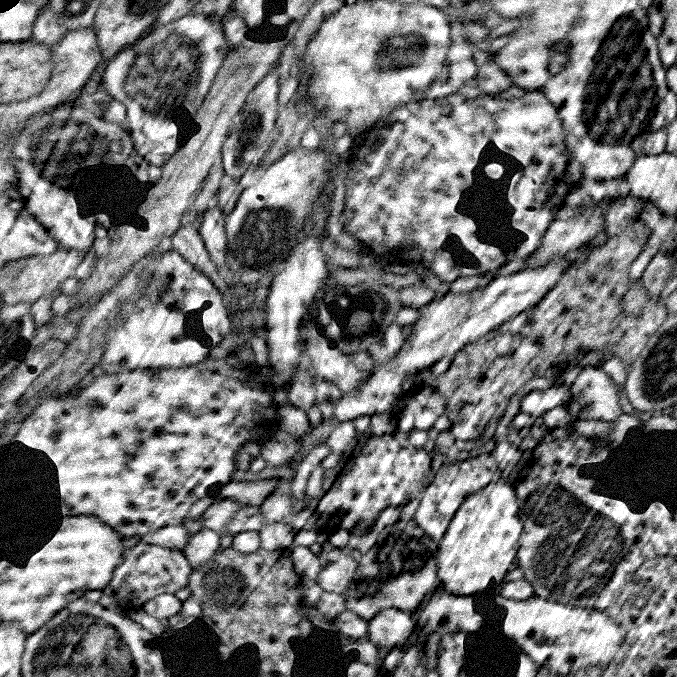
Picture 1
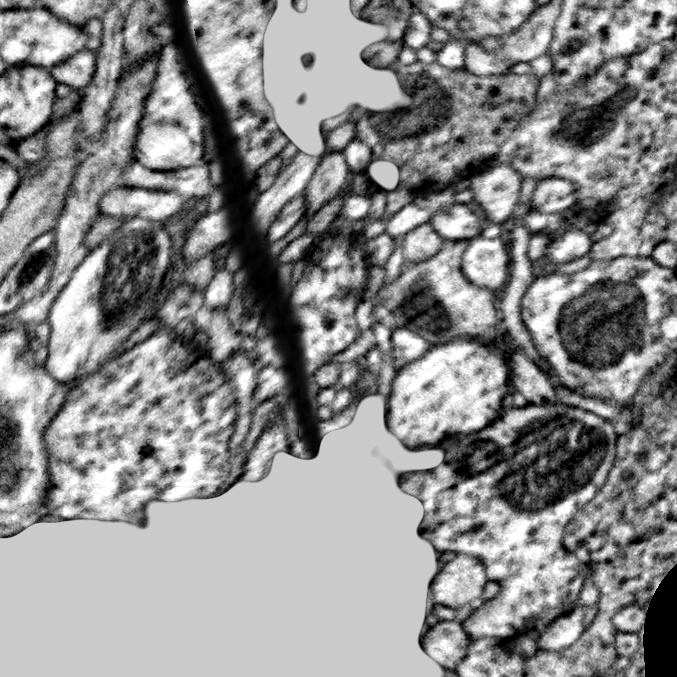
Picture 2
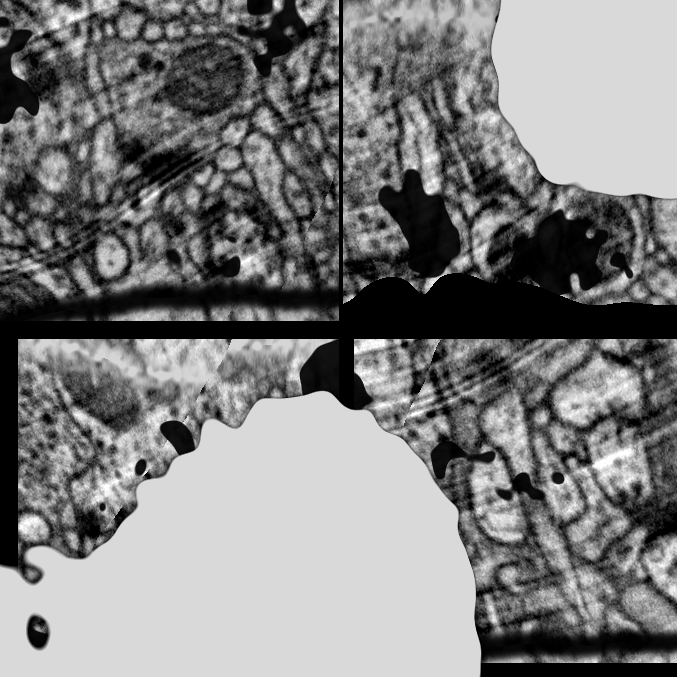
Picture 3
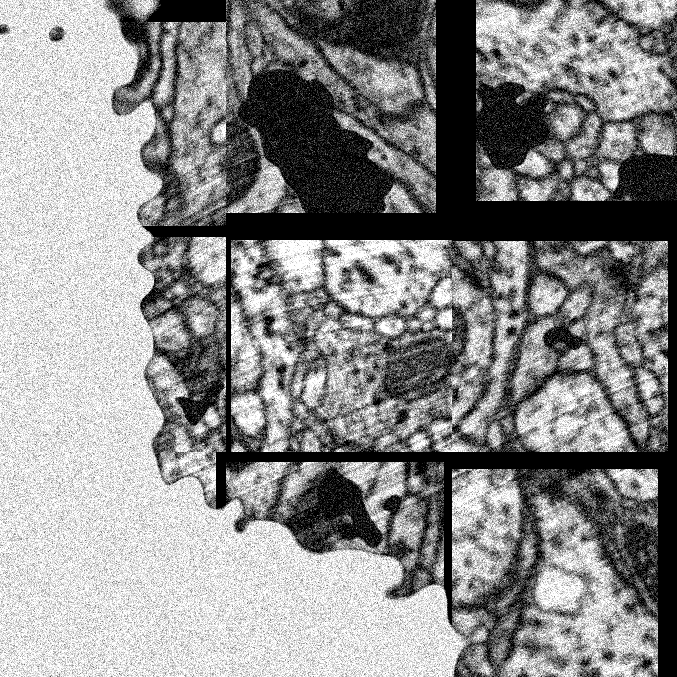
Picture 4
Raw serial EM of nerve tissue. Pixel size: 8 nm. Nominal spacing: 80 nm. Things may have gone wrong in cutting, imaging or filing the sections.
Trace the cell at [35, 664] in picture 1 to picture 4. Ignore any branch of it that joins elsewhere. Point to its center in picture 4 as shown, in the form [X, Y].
[388, 270]

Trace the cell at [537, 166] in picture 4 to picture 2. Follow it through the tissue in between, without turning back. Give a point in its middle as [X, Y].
[542, 463]

